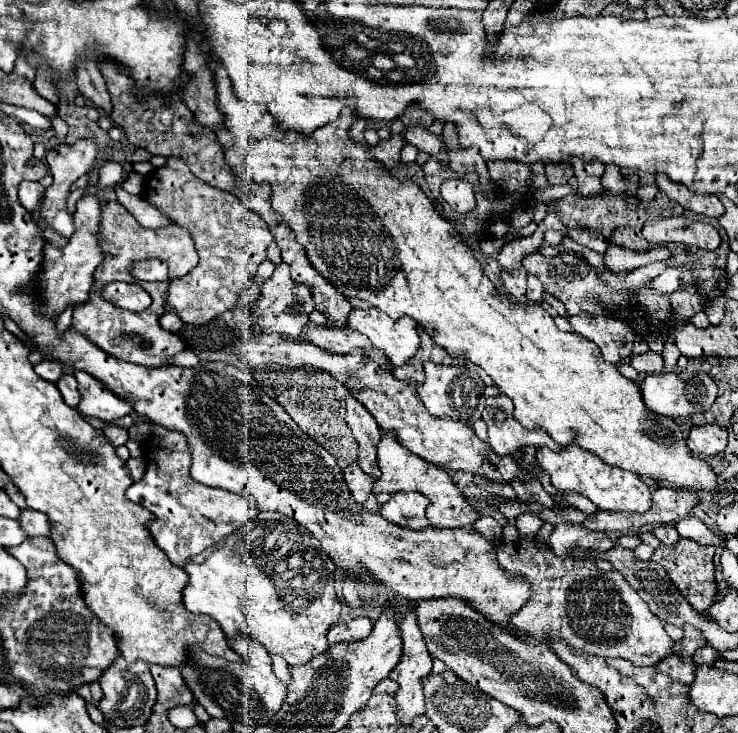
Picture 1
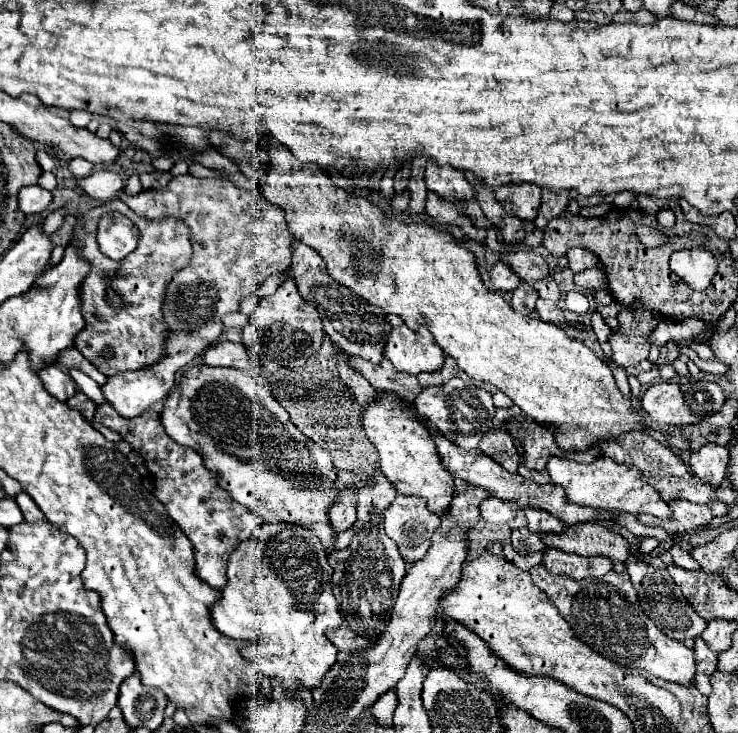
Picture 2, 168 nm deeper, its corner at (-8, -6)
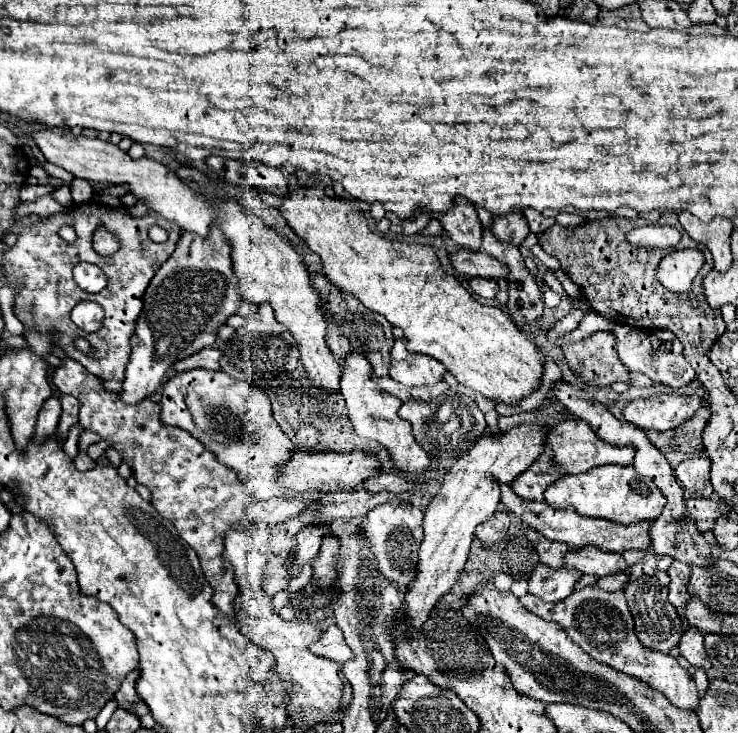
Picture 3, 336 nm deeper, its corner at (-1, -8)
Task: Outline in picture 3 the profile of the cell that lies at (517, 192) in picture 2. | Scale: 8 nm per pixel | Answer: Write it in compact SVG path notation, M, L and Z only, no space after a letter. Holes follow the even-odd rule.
M508 212L504 216L494 216L492 222L492 232L496 238L504 240L504 242L514 242L520 246L520 242L528 236L528 226L526 226L526 218L522 212Z

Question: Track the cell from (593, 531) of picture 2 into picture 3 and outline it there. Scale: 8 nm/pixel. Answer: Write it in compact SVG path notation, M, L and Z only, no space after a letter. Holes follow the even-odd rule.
M582 546L568 550L564 556L566 566L574 566L582 570L584 574L596 574L596 576L608 576L616 574L626 566L622 554L618 552L604 552L598 546Z

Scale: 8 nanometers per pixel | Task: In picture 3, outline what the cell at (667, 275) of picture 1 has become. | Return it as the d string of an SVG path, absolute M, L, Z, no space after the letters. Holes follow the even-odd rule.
M599 331L576 340L576 342L566 342L562 344L566 362L570 364L572 372L576 376L582 378L582 382L592 384L592 386L608 386L614 382L626 382L630 384L630 372L626 370L626 366L620 362L616 350L617 340L612 332Z

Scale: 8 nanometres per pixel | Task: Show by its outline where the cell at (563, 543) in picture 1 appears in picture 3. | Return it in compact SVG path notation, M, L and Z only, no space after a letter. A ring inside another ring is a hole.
M540 562L530 574L528 592L544 602L560 602L574 592L580 578L582 572L576 568L550 568Z

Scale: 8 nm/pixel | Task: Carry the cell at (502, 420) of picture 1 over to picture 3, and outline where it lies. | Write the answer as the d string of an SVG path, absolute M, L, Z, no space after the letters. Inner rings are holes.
M580 418L566 420L566 422L560 422L552 428L548 428L546 438L544 438L544 446L554 452L554 458L552 458L554 466L562 468L566 474L582 474L594 466L604 466L604 464L632 464L632 460L634 460L634 448L632 446L618 448L618 446L604 442Z

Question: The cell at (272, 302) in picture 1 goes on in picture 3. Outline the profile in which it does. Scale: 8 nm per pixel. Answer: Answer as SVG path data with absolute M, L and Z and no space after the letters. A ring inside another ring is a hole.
M270 310L258 312L262 312L262 316L270 316L266 318L266 324L262 324L262 328L260 324L256 324L254 318L248 318L246 324L234 334L230 344L222 344L222 370L236 380L258 384L270 396L274 418L278 426L284 430L284 434L288 434L288 438L294 442L294 446L308 448L310 452L336 452L336 454L362 450L378 458L382 472L394 472L386 448L378 446L378 442L366 442L356 438L340 392L336 390L336 394L334 392L328 394L328 390L314 390L306 374L300 374L298 370L300 350L290 330L286 330L286 326L282 326L276 318L272 318L274 314Z

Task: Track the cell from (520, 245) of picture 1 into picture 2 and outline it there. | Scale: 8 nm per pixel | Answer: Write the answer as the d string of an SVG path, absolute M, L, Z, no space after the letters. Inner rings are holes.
M497 262L497 264L489 270L489 280L491 280L493 288L499 290L499 292L511 292L511 290L515 290L517 284L521 282L521 280L511 272L511 268L509 268L507 264L503 264L503 262Z

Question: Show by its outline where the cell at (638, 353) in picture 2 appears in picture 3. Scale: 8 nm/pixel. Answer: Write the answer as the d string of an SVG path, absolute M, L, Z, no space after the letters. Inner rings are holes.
M620 324L614 328L614 334L618 338L618 356L622 360L622 364L632 370L632 372L642 372L646 374L650 380L658 382L658 384L666 384L666 386L672 386L672 388L680 388L680 386L686 386L692 382L692 378L696 376L692 366L684 360L684 356L676 356L672 352L662 352L662 350L654 350L644 334L644 330L638 330L636 326L626 326L626 324Z

